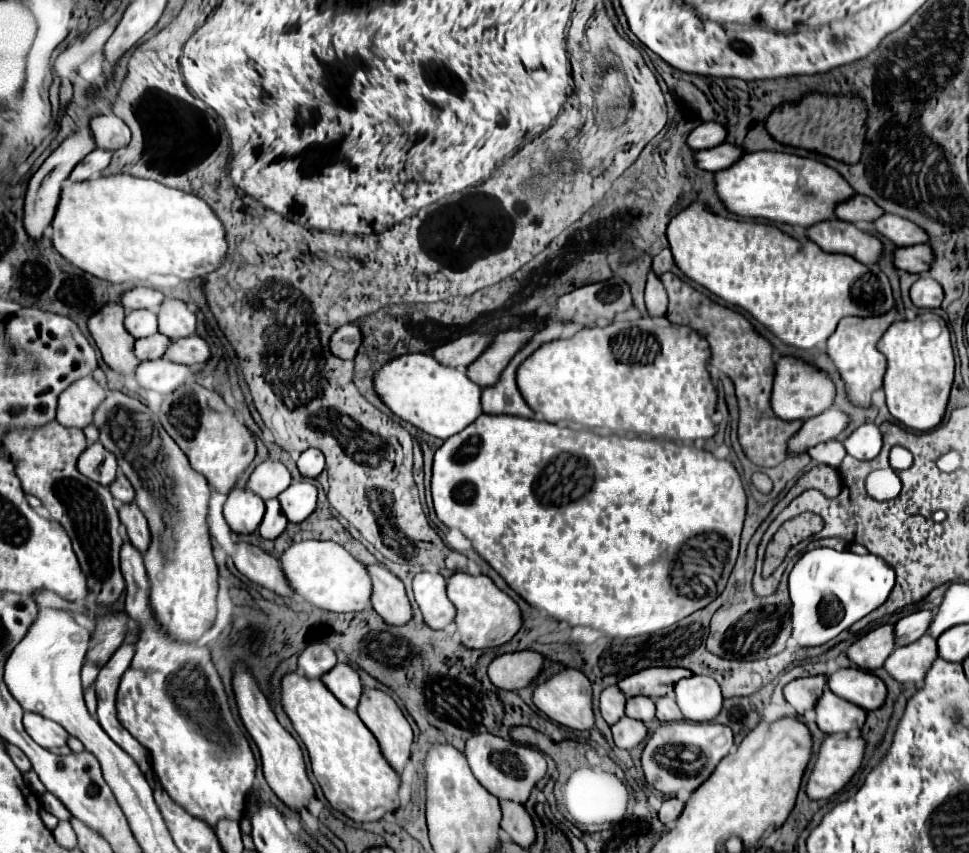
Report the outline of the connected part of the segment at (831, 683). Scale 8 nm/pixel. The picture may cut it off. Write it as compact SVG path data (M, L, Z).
M841 668L833 672L827 678L827 688L865 710L877 710L887 696L887 688L877 676L855 668Z

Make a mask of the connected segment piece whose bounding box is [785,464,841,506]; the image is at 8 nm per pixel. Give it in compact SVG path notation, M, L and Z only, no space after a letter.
M819 464L817 468L809 470L807 474L803 474L797 484L787 492L785 496L785 506L797 498L801 492L809 490L809 488L815 488L819 490L825 498L837 498L839 496L839 490L841 490L841 478L839 478L839 472L831 466L825 466L825 464Z

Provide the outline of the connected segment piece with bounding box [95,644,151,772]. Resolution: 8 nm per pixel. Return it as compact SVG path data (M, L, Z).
M123 644L111 660L101 668L97 680L95 680L95 690L97 690L97 720L101 728L107 732L107 736L117 742L141 768L141 772L151 770L151 760L149 752L121 726L117 720L115 712L115 700L117 700L117 690L121 676L125 670L131 666L131 660L135 656L135 648L129 644Z

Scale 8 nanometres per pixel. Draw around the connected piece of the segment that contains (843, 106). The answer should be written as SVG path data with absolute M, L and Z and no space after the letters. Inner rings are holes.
M809 94L799 104L783 104L767 118L769 134L793 148L803 148L809 152L817 152L829 156L833 160L841 160L847 164L855 164L861 156L863 136L865 136L865 110L857 98L833 98L823 94Z

